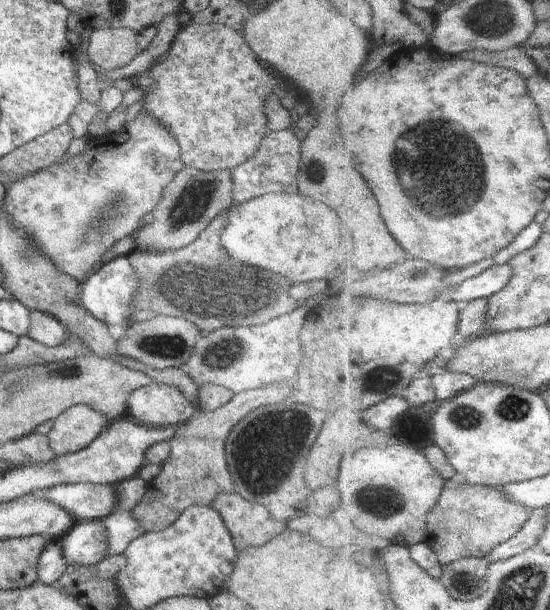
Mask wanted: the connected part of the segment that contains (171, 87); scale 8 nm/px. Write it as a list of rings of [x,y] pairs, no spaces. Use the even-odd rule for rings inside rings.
[[[191,21],[188,25],[180,27],[170,49],[159,59],[159,62],[155,62],[155,64],[151,66],[148,75],[153,78],[155,83],[154,87],[146,88],[147,92],[145,92],[143,98],[145,101],[143,110],[149,112],[150,115],[153,115],[177,139],[181,154],[183,155],[183,163],[185,167],[197,169],[198,171],[206,173],[233,170],[237,165],[249,160],[249,157],[253,156],[253,153],[258,149],[260,140],[269,133],[266,125],[266,118],[262,111],[264,98],[269,93],[273,93],[273,90],[277,87],[289,87],[284,80],[275,78],[275,74],[276,73],[271,74],[261,62],[255,60],[251,48],[245,44],[245,40],[241,38],[241,35],[238,32],[233,32],[228,26],[217,23],[200,25]]]

